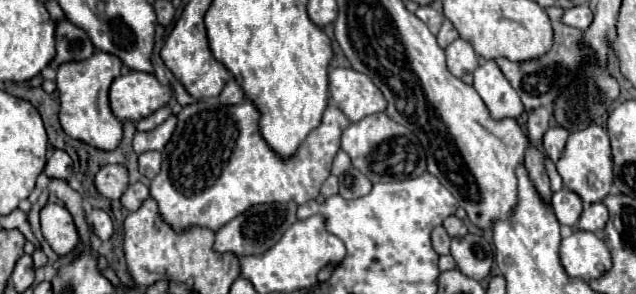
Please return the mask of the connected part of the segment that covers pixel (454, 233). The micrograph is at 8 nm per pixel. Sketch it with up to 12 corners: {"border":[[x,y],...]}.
{"border":[[455,215],[443,221],[449,237],[465,237],[465,223]]}

